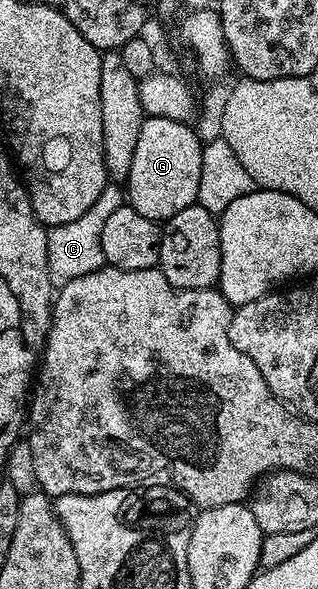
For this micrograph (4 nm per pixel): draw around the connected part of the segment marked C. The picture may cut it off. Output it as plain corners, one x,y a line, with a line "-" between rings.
106,183
105,189
95,198
91,208
85,214
66,224
54,224
48,229
47,238
47,270
54,286
71,282
75,278
83,278
83,274
91,274
104,267
105,255
101,245
101,231
107,218
115,214
115,210
123,207
123,192
116,183

